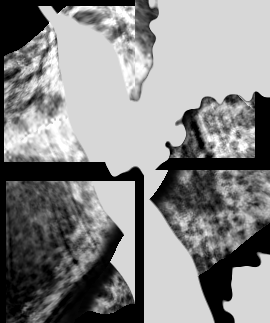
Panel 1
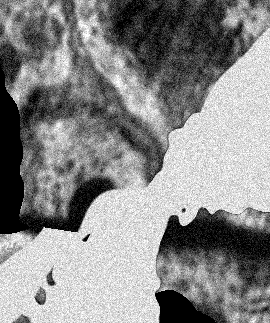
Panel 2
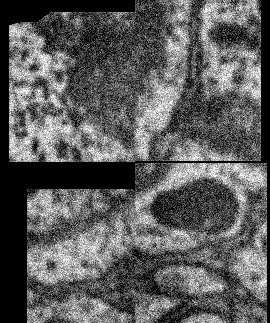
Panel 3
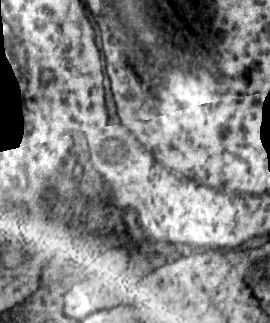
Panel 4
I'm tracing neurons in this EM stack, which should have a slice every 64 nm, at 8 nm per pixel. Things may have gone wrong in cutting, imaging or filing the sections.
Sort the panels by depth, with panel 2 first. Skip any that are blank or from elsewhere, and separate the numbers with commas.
2, 3, 1, 4

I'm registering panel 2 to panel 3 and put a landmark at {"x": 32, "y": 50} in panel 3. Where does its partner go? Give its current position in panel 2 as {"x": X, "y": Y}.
{"x": 255, "y": 7}

